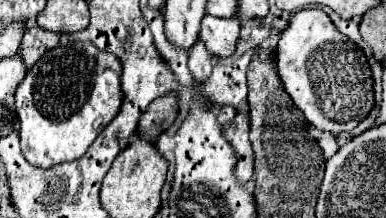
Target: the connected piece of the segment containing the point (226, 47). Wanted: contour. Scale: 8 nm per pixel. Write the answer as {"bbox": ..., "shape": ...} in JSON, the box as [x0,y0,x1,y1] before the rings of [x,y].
{"bbox":[199,16,239,58],"shape":[[[205,16],[201,24],[199,38],[207,44],[209,52],[227,58],[233,56],[239,40],[239,20],[237,18],[215,18],[215,16]]]}

